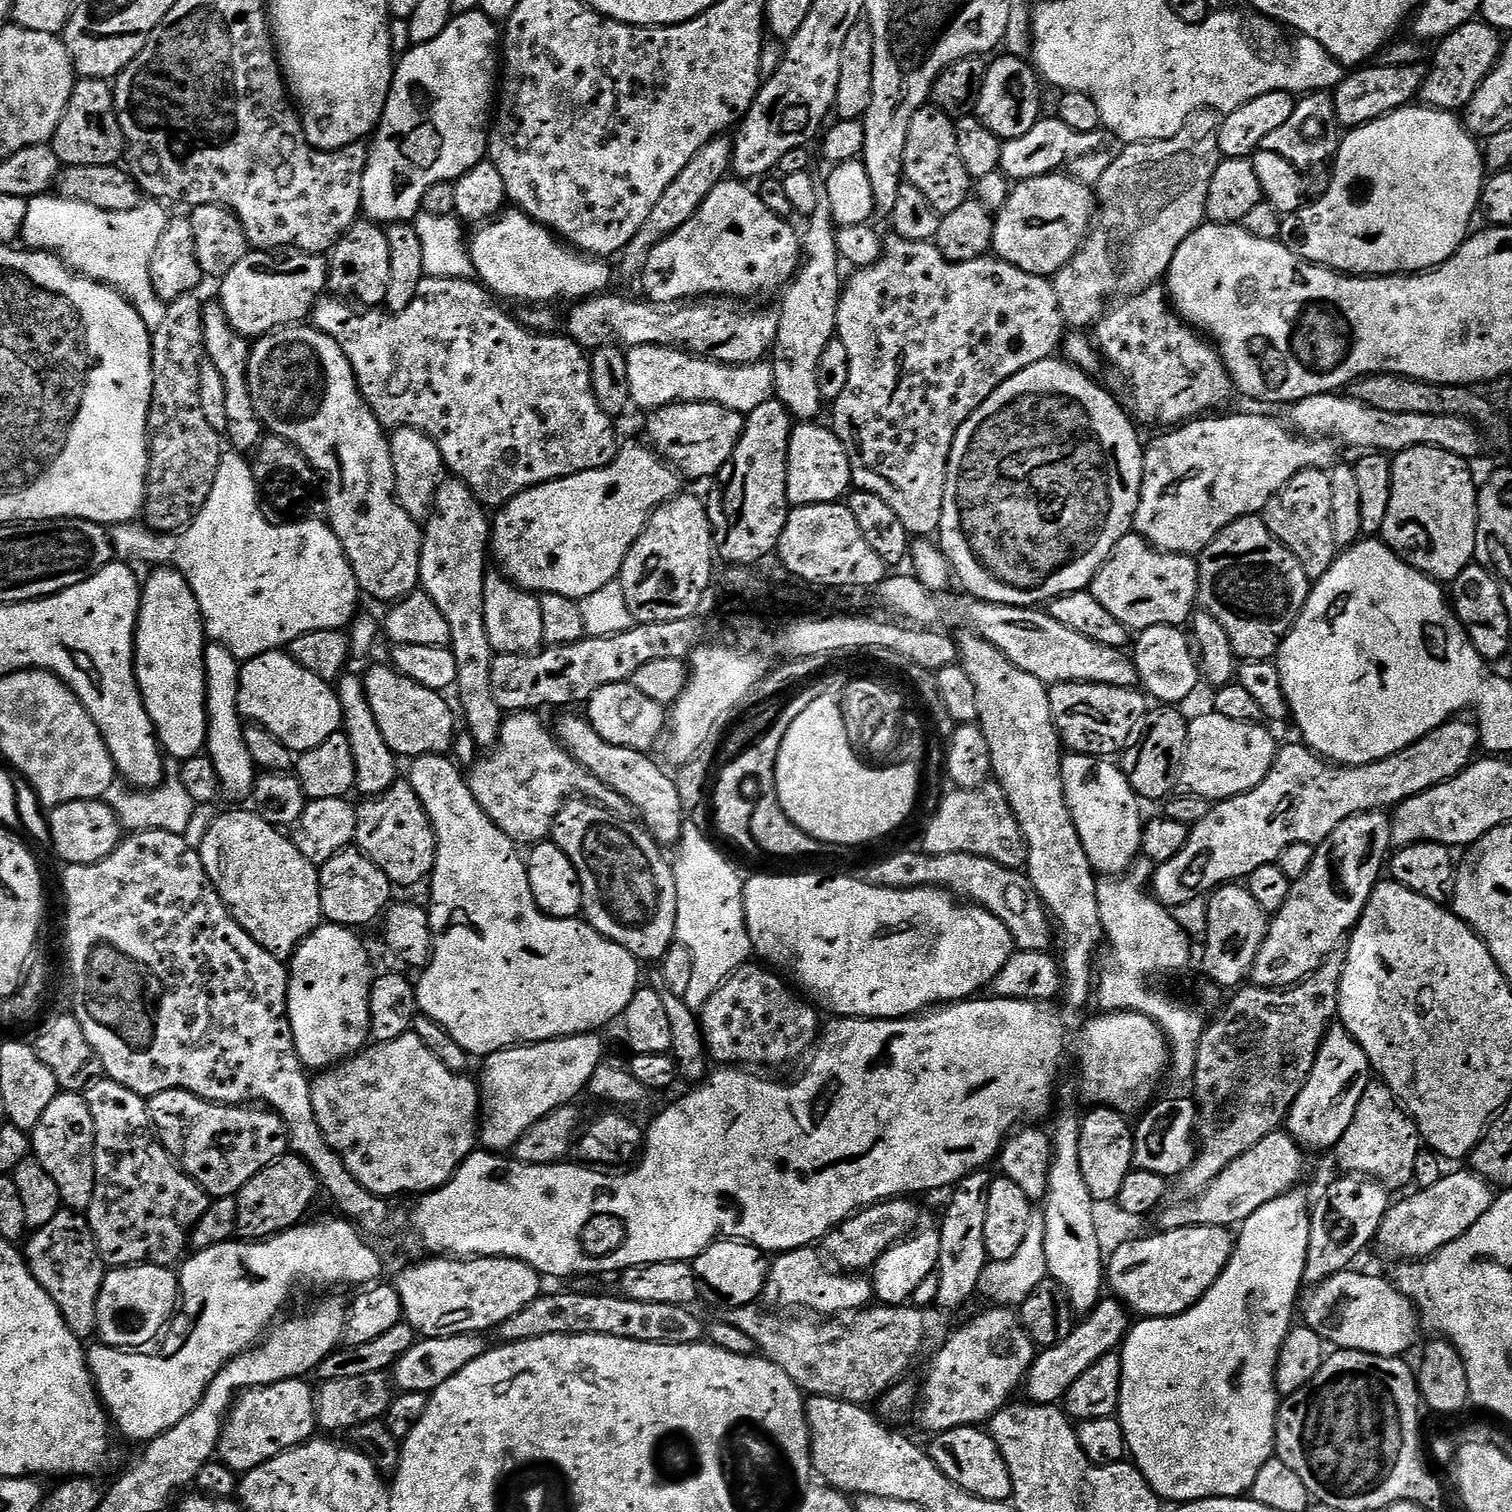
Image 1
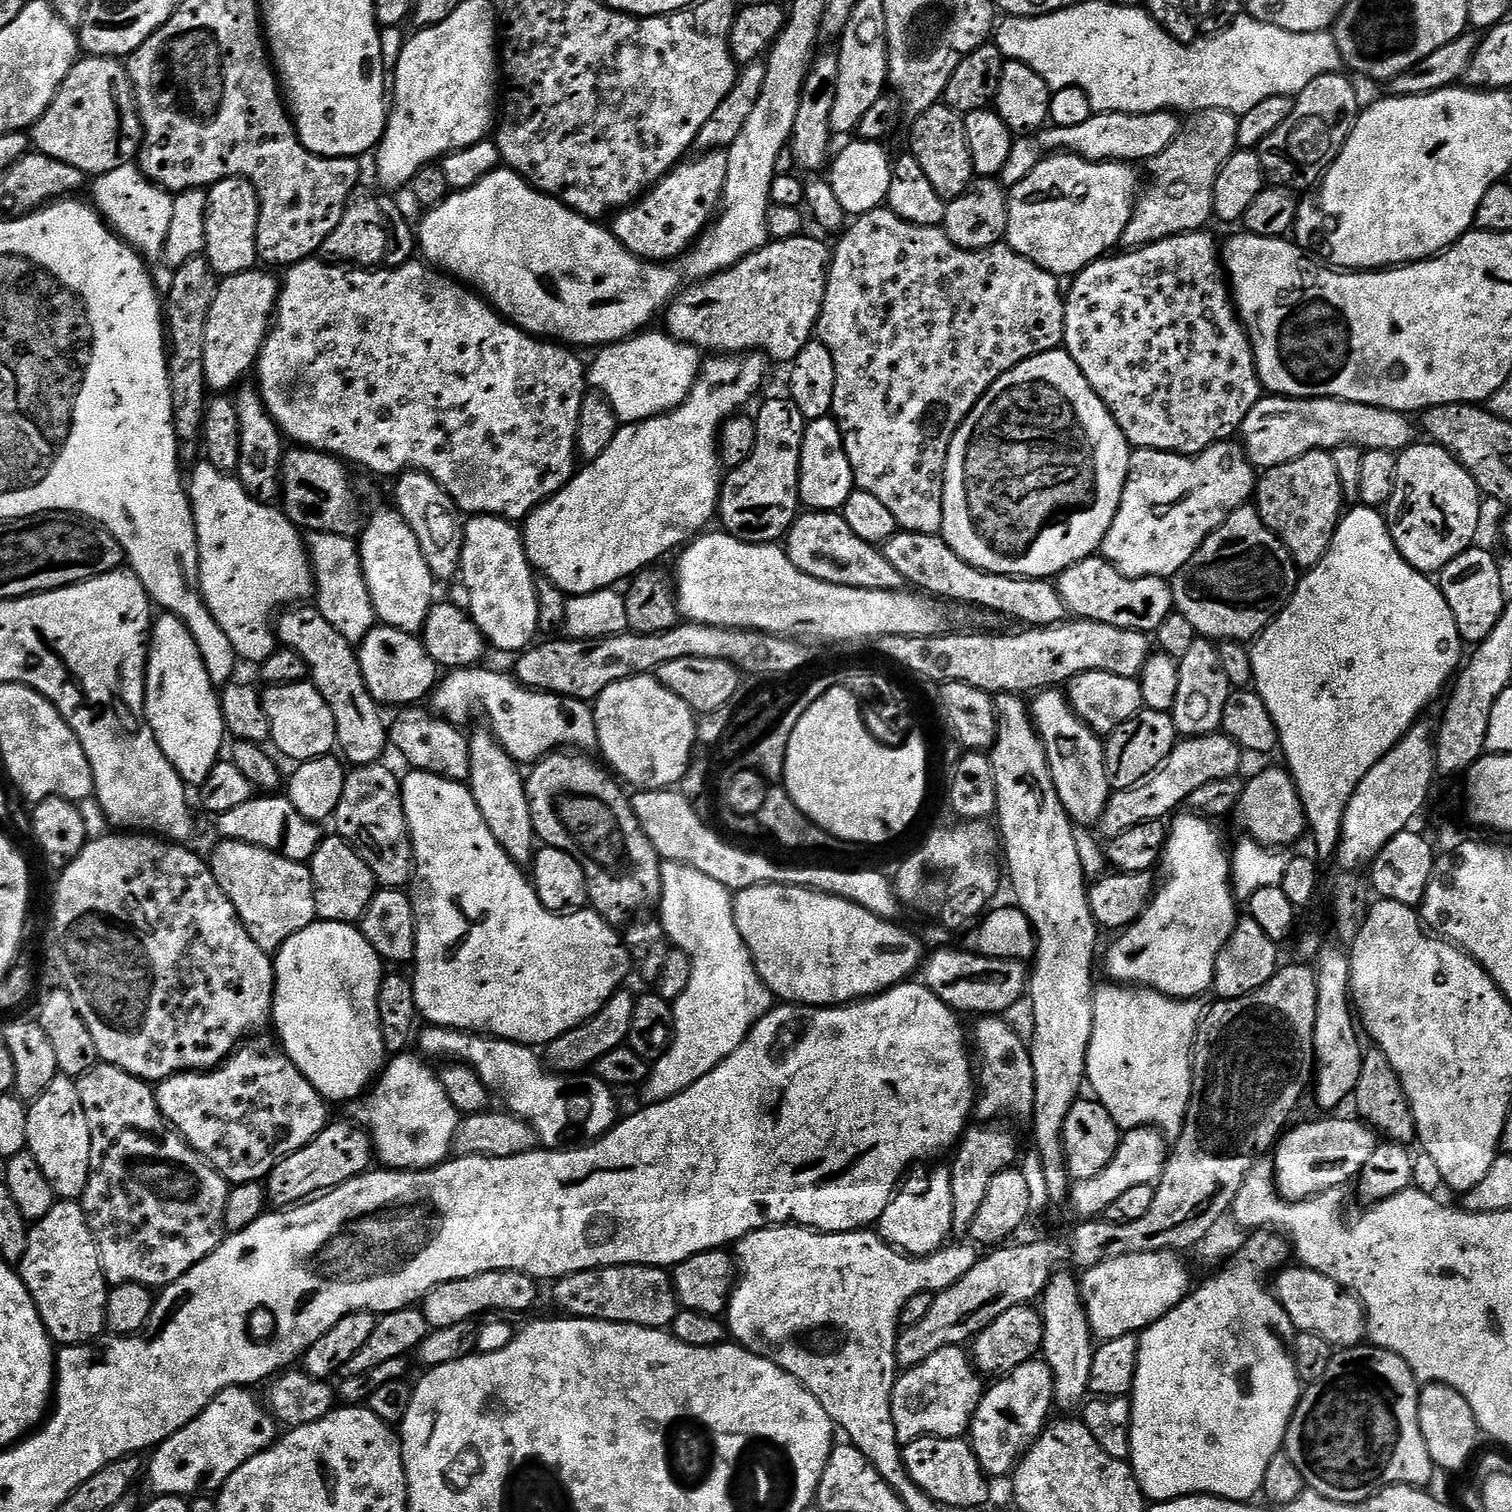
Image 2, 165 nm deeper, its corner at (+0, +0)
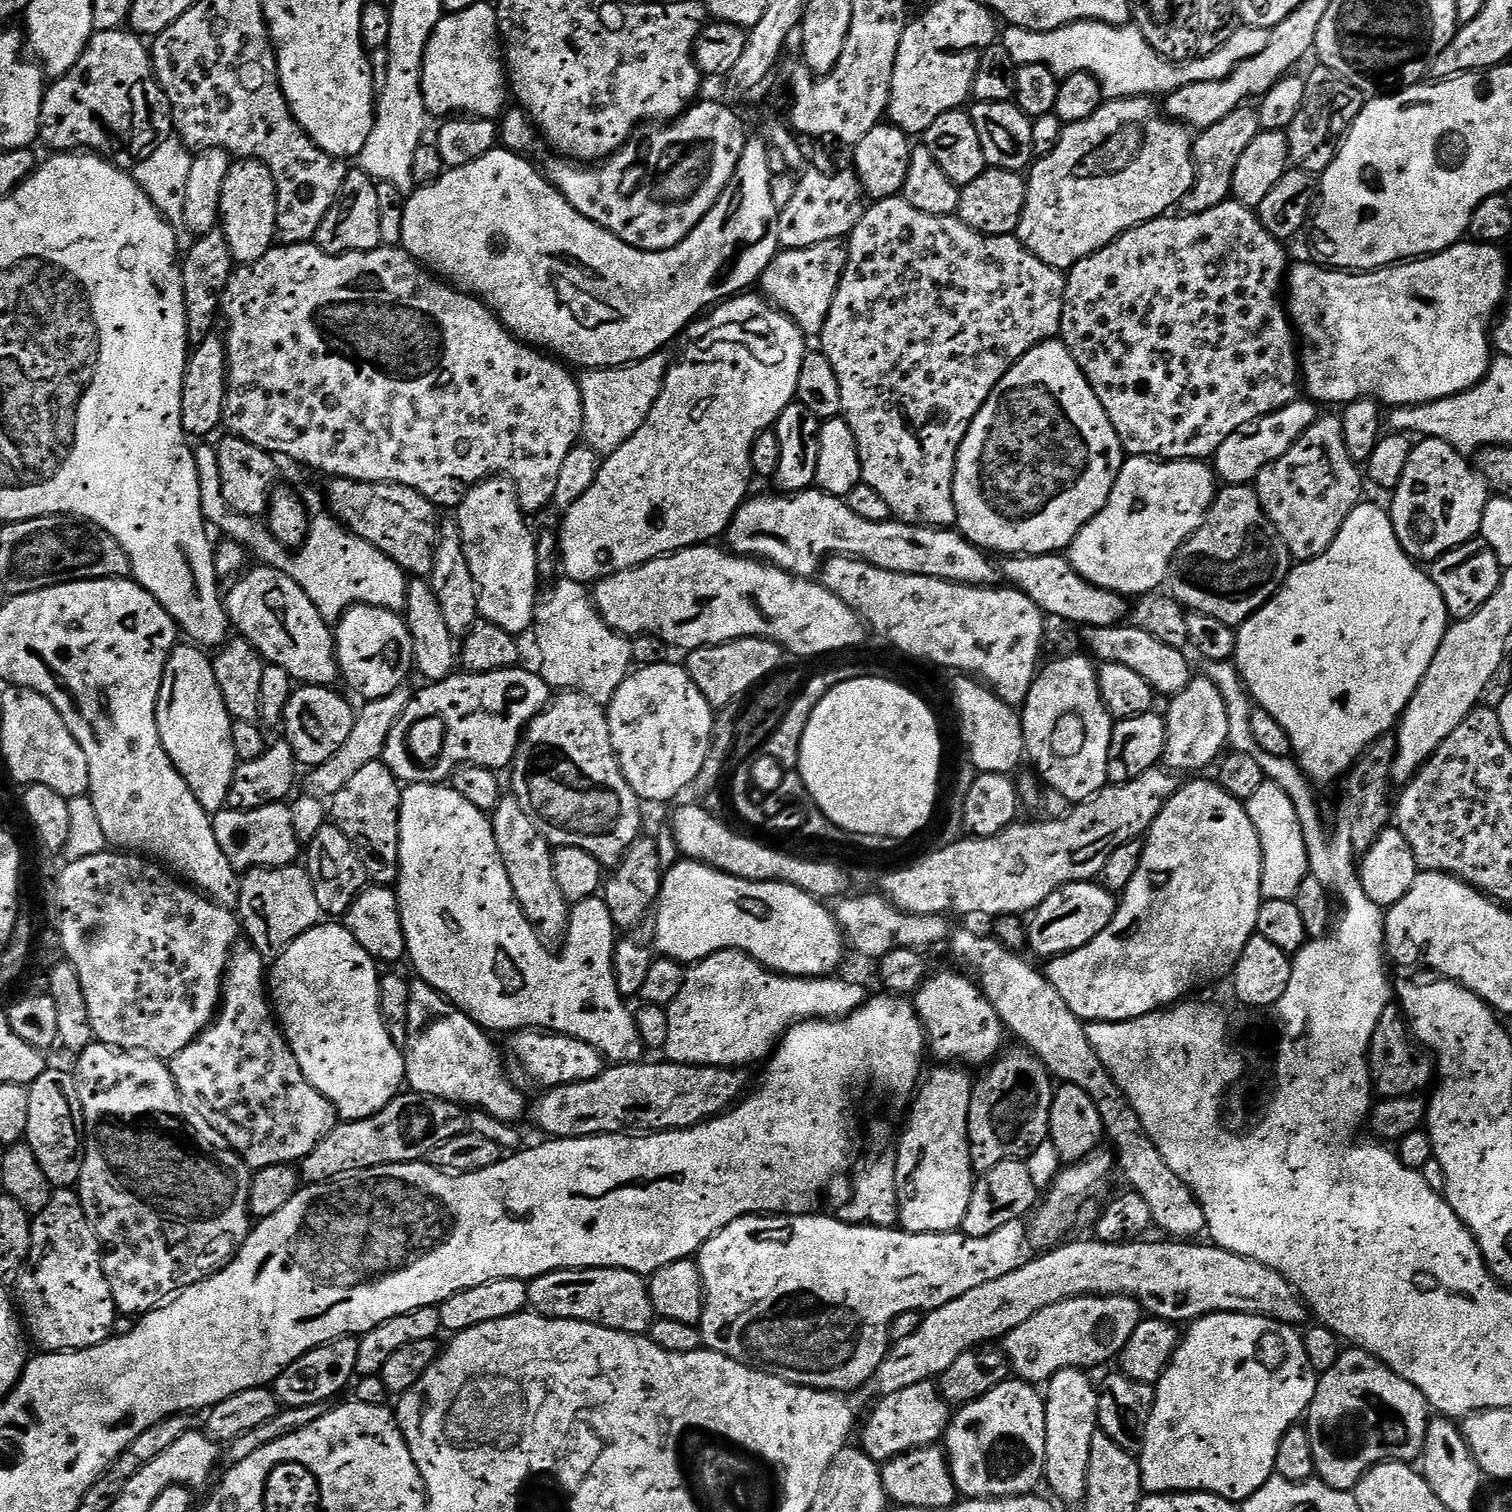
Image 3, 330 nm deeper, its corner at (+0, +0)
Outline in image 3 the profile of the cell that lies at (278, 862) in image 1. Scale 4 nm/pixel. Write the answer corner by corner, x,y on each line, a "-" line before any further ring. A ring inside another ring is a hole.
300,866
286,868
254,868
243,873
240,880
238,919
247,943
265,961
275,962
306,930
321,923
322,913
314,886
307,871

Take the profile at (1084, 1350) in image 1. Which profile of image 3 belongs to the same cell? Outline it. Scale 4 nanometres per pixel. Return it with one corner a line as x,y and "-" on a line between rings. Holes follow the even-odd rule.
1009,1378
949,1419
942,1447
961,1497
1027,1496
1039,1489
1046,1458
1046,1410
1045,1397
1036,1392
1027,1380

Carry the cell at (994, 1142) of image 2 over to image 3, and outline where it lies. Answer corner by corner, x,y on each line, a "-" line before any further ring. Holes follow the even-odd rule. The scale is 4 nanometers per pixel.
1023,1046
1015,1047
1012,1049
1009,1047
1003,1054
997,1056
983,1073
985,1076
981,1080
977,1079
972,1085
970,1114
968,1115
968,1145
972,1171
976,1174
998,1166
998,1162
1027,1158
1032,1155
1035,1148
1042,1146
1044,1140
1049,1139
1050,1114
1048,1111
1052,1108
1054,1077
1033,1052

